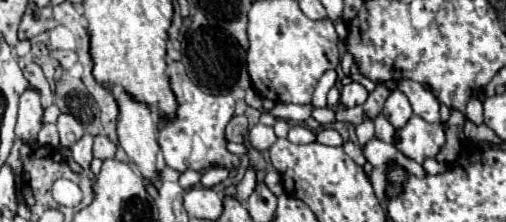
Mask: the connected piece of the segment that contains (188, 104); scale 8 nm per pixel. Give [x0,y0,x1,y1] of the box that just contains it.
[159,61,237,171]

